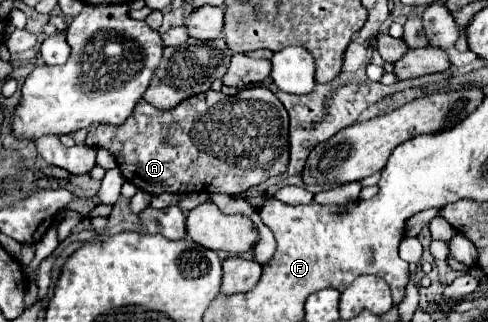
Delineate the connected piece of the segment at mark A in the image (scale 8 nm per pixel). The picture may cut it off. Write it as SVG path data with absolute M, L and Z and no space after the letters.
M252 86L252 88L244 88L240 90L236 96L226 96L224 92L202 92L196 96L190 96L190 100L182 100L178 106L170 108L170 110L160 110L152 104L146 104L144 100L140 100L138 108L134 108L134 114L120 126L112 126L112 124L100 124L94 130L88 132L86 138L86 146L104 146L108 148L118 162L118 168L122 172L122 176L132 182L136 188L148 192L148 194L164 194L164 192L172 192L172 194L190 194L190 192L218 192L218 194L240 194L246 192L248 188L254 188L262 182L266 182L272 176L284 174L286 172L286 164L288 164L288 112L282 106L282 102L266 88L266 86Z

